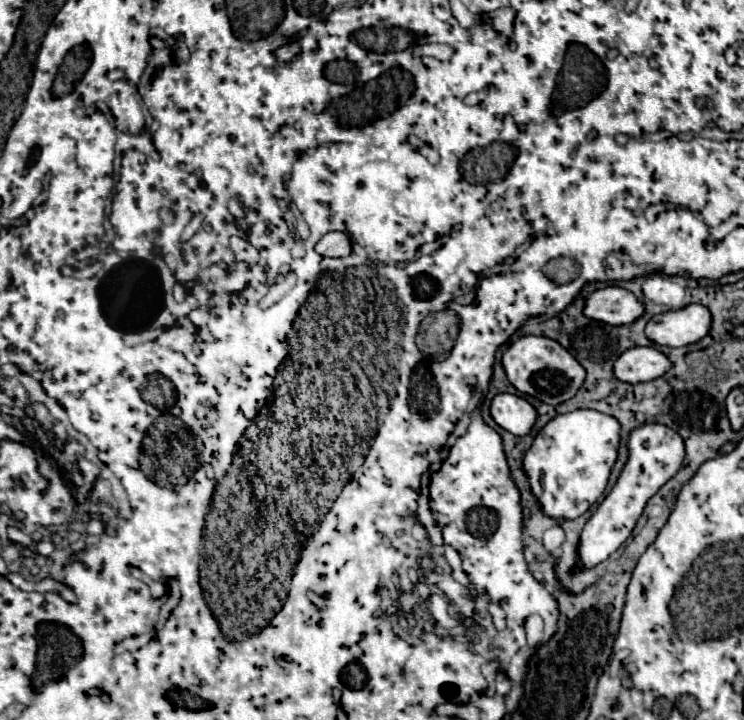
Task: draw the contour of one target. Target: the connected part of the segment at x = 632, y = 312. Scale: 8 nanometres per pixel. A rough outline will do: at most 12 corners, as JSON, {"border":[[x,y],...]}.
{"border":[[606,286],[588,296],[584,314],[620,326],[644,306],[634,292]]}

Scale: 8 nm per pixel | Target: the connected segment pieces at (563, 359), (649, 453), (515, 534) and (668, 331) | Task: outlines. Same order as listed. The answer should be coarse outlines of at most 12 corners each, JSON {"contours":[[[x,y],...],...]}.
{"contours":[[[520,336],[502,364],[512,386],[552,406],[586,378],[552,338]],[[658,422],[630,434],[628,462],[580,538],[586,568],[632,534],[682,466],[684,440]],[[480,416],[432,474],[432,512],[508,618],[558,602],[528,570],[500,434]],[[702,304],[650,318],[648,338],[690,346],[712,326]]]}

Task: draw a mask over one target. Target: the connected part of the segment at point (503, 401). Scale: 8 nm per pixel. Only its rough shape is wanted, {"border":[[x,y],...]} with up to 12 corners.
{"border":[[498,394],[490,412],[504,430],[526,436],[536,408],[516,394]]}

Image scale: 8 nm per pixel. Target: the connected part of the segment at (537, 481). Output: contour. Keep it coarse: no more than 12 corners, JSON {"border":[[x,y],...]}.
{"border":[[552,418],[524,456],[544,512],[586,512],[606,490],[620,422]]}

